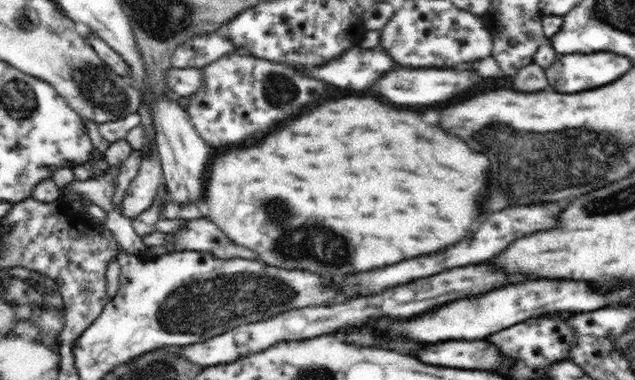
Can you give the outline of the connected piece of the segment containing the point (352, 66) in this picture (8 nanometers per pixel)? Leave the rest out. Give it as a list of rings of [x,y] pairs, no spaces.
[[[359,45],[347,48],[339,58],[317,64],[317,66],[297,66],[297,71],[309,77],[329,82],[339,88],[367,90],[373,88],[377,78],[397,68],[393,57],[385,49],[377,46],[373,49],[363,49]]]

